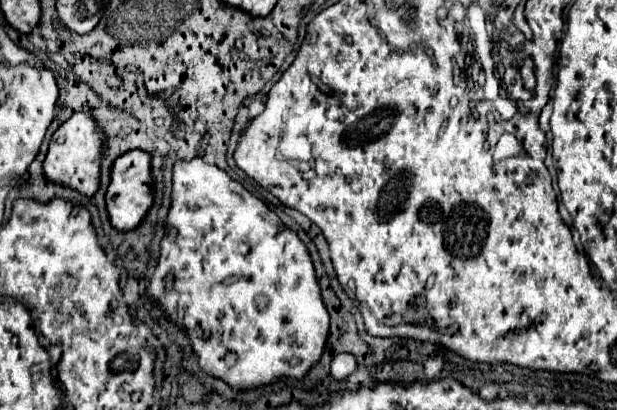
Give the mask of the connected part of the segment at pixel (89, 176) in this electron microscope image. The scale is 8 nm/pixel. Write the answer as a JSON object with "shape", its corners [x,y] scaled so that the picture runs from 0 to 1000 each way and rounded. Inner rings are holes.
{"shape":[[[120,278],[104,302],[94,307],[94,317],[84,327],[78,351],[78,376],[71,390],[71,429],[84,449],[110,454],[123,463],[133,478],[149,478],[159,463],[159,429],[162,429],[162,376],[165,376],[169,327],[159,317],[152,288],[143,278]],[[91,410],[97,410],[97,444],[84,439],[84,424],[91,424]]]}

